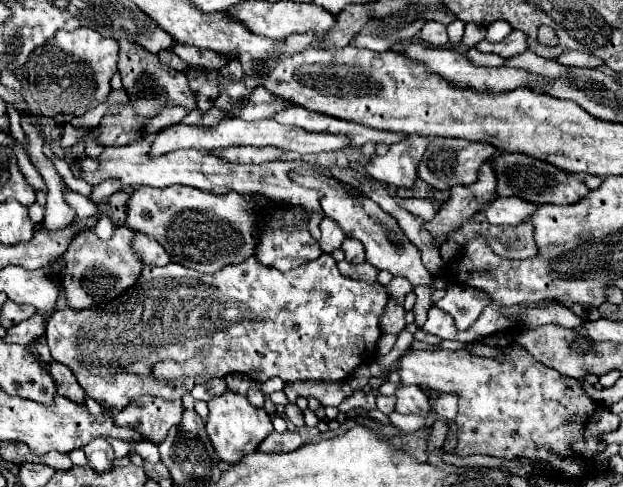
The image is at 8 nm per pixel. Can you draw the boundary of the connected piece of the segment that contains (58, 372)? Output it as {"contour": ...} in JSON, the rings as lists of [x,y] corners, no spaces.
{"contour":[[[51,361],[49,363],[49,371],[51,371],[51,375],[53,375],[55,383],[57,383],[57,393],[59,395],[63,395],[63,397],[67,397],[67,399],[71,399],[71,401],[75,401],[79,405],[85,403],[83,401],[85,391],[81,389],[81,385],[77,383],[77,379],[73,377],[73,373],[65,365],[61,365],[57,361]]]}

